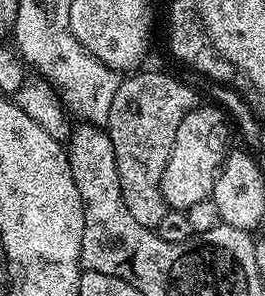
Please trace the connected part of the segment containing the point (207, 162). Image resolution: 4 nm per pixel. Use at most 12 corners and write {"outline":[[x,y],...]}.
{"outline":[[222,107],[180,121],[164,165],[167,208],[214,194],[231,146]]}

